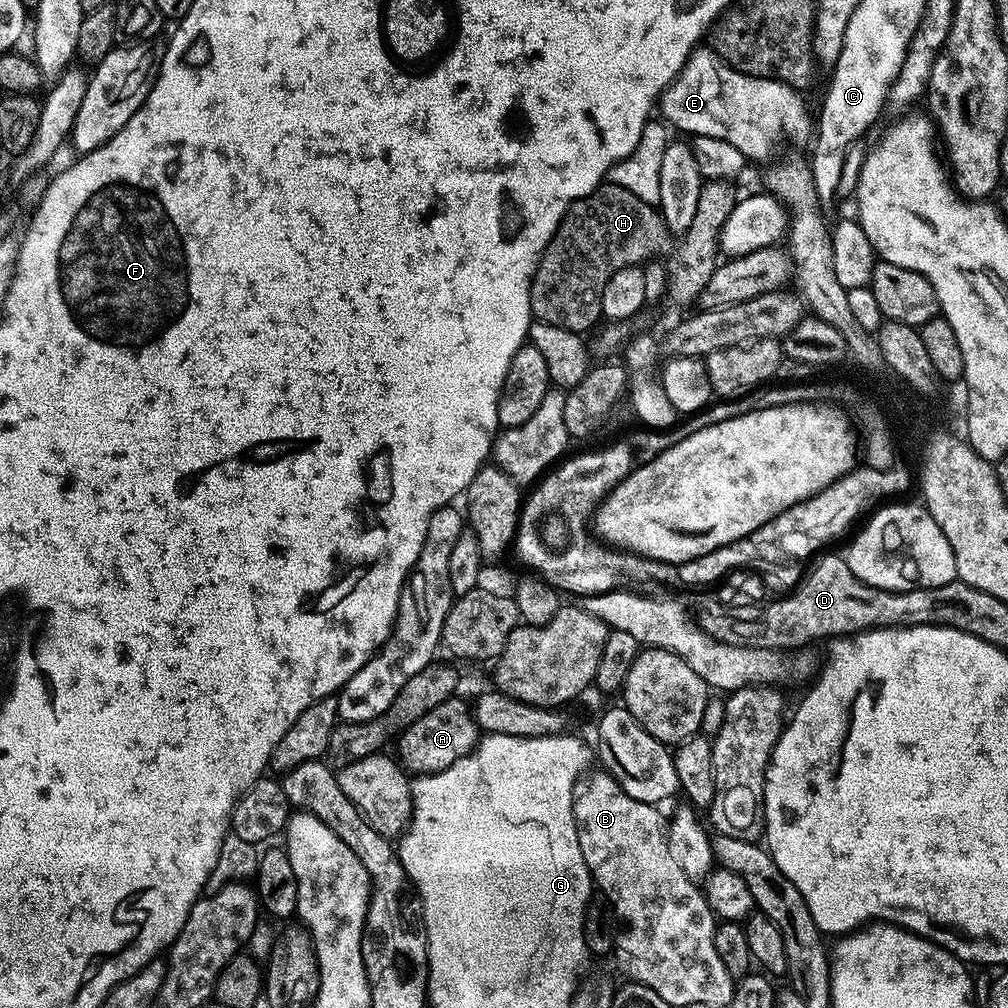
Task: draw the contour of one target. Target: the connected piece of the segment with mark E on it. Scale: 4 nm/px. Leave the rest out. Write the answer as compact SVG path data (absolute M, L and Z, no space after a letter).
M700 46L682 66L672 85L664 91L658 101L658 108L659 111L664 111L663 119L673 129L676 127L680 132L689 132L689 137L692 138L697 136L722 138L722 142L738 146L745 161L752 162L752 160L770 159L779 150L784 136L796 136L799 132L806 131L808 127L809 129L813 127L813 117L812 120L808 117L808 108L800 96L803 95L789 84L785 84L783 80L747 76L746 73L724 63L724 59L711 47Z

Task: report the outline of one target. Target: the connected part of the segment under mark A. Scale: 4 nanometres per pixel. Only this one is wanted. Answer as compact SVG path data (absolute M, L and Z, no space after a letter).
M457 698L446 700L426 714L422 714L418 722L403 729L402 736L404 741L400 744L398 760L412 774L431 774L446 770L454 766L458 758L469 756L482 739L480 727L476 724L469 701L467 704L466 701Z

